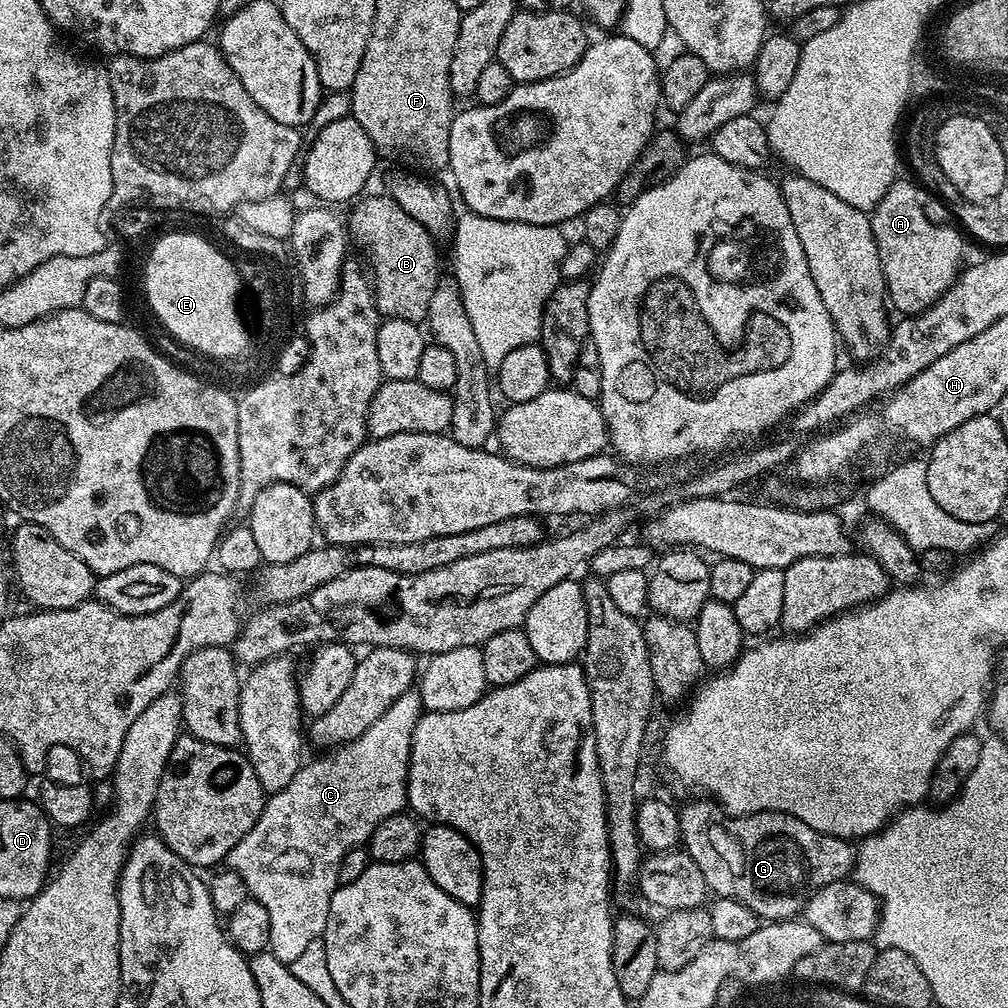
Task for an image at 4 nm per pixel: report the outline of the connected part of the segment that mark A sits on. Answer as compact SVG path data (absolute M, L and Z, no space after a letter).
M898 178L892 183L890 190L886 190L882 202L878 202L878 206L872 209L870 219L874 230L874 242L878 246L878 258L884 271L887 299L891 307L896 307L900 314L915 314L925 312L960 275L960 259L964 256L965 237L959 227L951 228L948 224L939 224L938 221L932 220L927 206L924 205L925 189L915 179L907 179Z

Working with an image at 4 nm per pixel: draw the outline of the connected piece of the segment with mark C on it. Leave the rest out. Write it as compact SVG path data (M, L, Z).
M408 691L394 701L390 708L360 737L354 738L346 744L341 744L335 750L321 755L324 756L321 760L316 760L313 764L306 765L305 768L297 767L292 773L290 786L286 786L286 790L282 790L281 792L271 793L265 799L262 814L258 818L258 822L254 822L250 834L246 834L246 838L242 838L234 846L234 850L230 850L226 861L227 867L231 871L237 872L242 878L242 882L246 882L249 897L262 902L262 906L266 906L266 914L270 914L270 942L268 943L268 947L284 964L291 966L306 951L306 946L310 946L310 942L323 937L327 914L330 911L331 896L334 895L340 884L338 866L342 862L342 858L346 858L346 854L350 849L367 845L368 839L372 837L374 830L378 826L378 822L382 822L386 818L405 811L408 803L408 763L410 762L410 750L412 749L412 739L414 738L414 726L418 726L421 715L422 703L419 691Z

